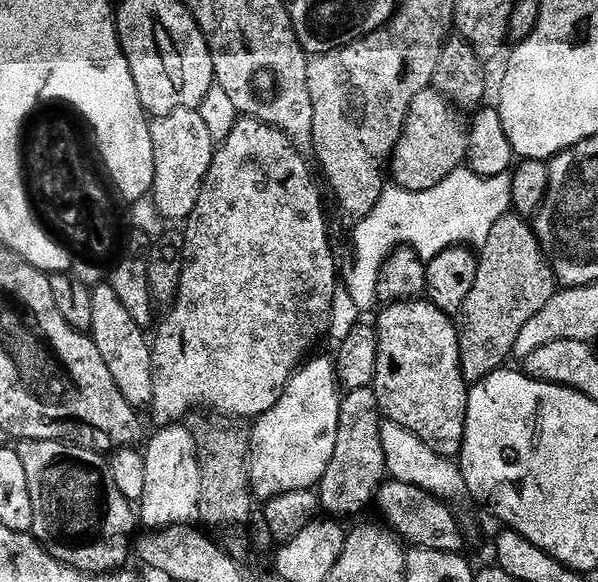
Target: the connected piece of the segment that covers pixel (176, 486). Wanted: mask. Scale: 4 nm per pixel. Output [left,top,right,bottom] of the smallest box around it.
[139,423,203,531]

